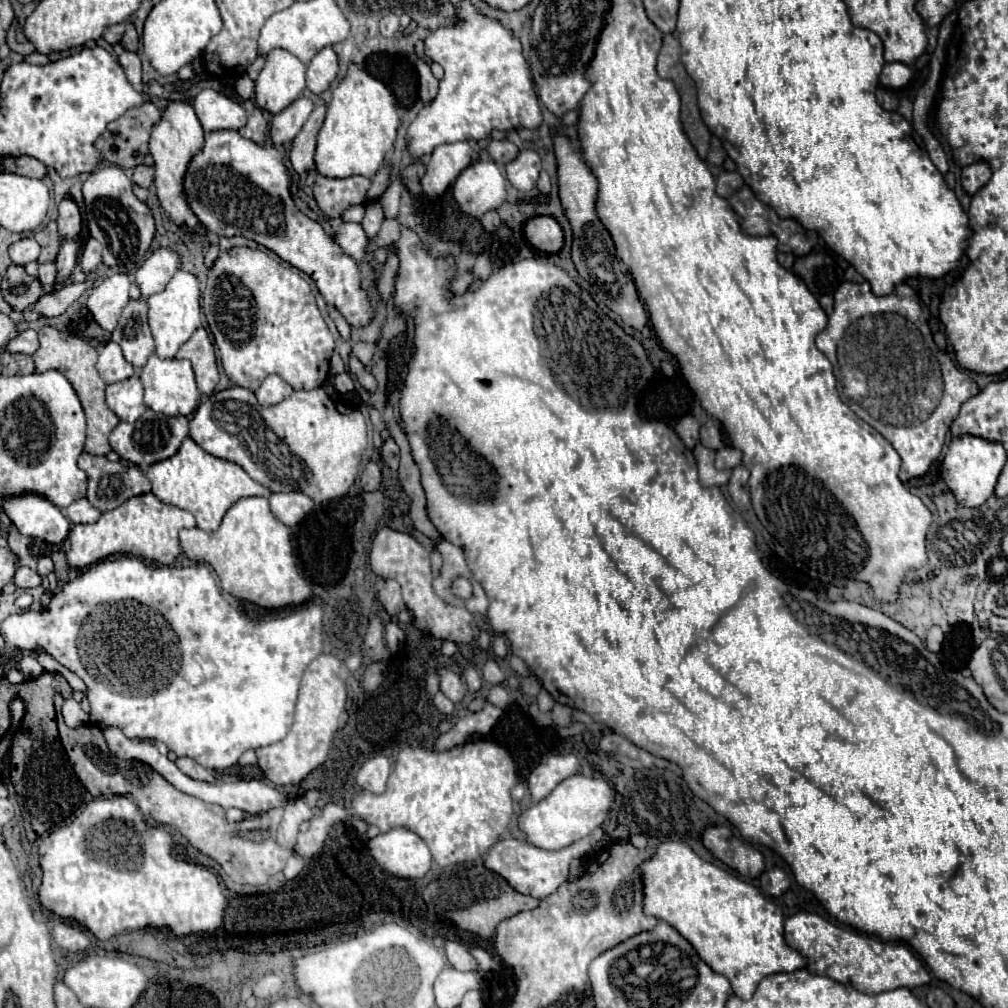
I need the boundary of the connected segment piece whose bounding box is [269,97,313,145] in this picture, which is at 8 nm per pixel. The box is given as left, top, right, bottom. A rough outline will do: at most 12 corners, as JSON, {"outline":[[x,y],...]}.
{"outline":[[299,97],[273,115],[269,137],[291,143],[313,111],[313,101]]}

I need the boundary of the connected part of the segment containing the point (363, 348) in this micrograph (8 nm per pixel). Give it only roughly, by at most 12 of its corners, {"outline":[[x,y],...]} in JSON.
{"outline":[[354,344],[352,352],[364,365],[371,363],[370,344]]}

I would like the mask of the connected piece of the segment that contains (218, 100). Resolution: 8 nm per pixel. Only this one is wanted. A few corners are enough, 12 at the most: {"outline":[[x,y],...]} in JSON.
{"outline":[[203,89],[193,109],[209,131],[241,129],[245,109]]}

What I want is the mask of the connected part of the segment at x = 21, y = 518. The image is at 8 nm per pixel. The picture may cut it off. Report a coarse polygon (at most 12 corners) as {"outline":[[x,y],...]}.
{"outline":[[33,493],[3,499],[21,535],[59,545],[69,519]]}

